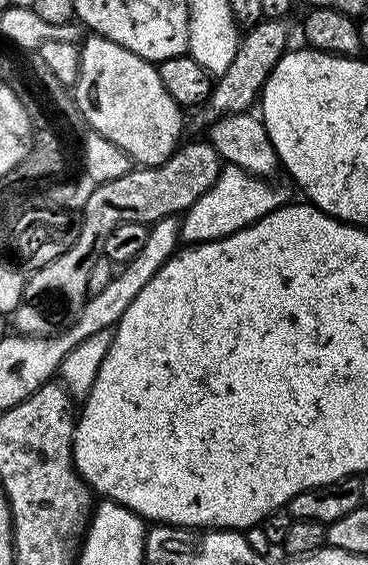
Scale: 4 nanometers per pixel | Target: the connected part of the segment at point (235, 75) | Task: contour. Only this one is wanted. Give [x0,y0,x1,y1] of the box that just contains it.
[204,19,291,118]

